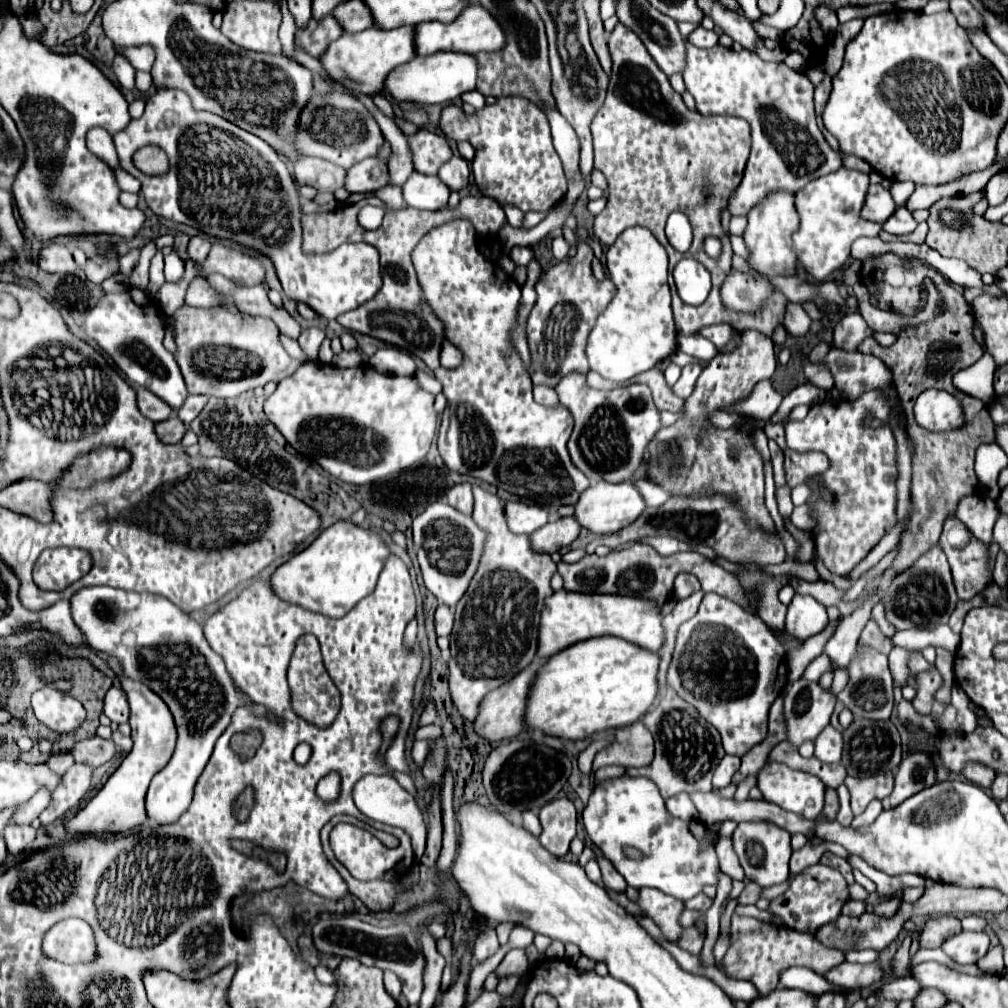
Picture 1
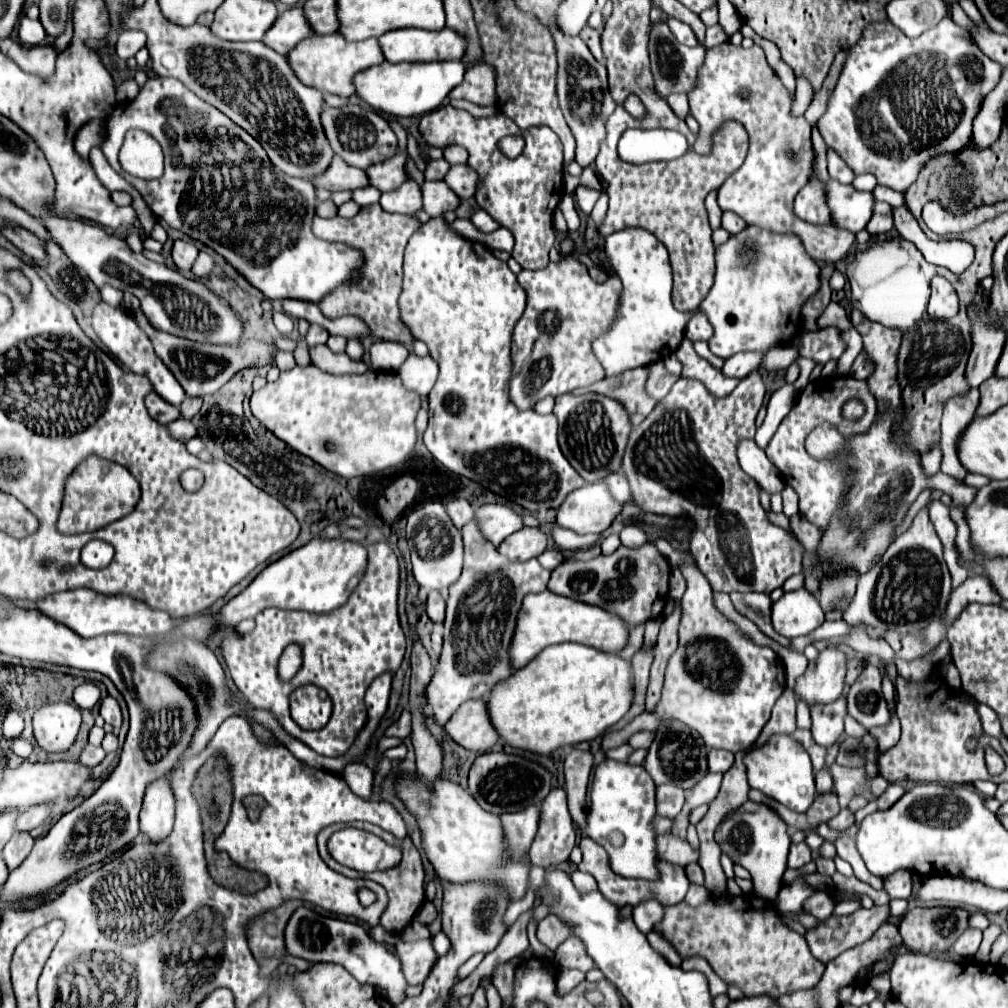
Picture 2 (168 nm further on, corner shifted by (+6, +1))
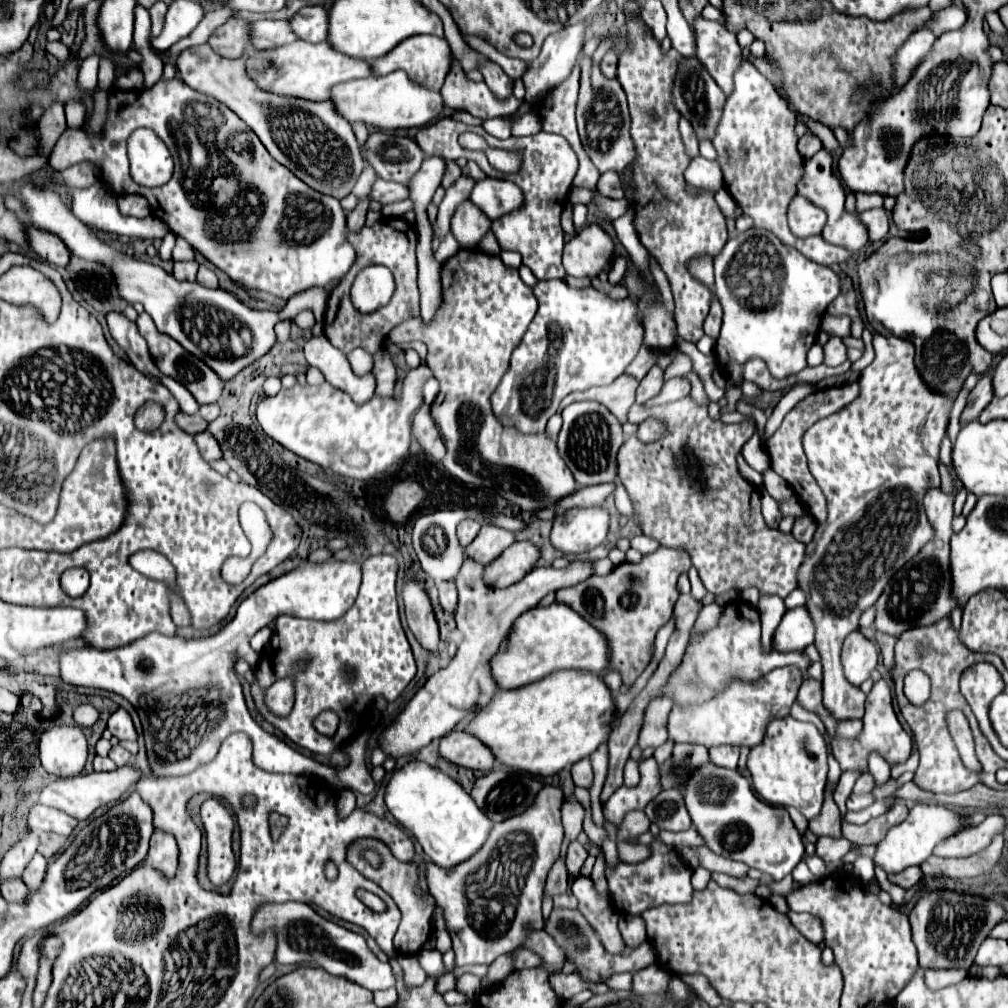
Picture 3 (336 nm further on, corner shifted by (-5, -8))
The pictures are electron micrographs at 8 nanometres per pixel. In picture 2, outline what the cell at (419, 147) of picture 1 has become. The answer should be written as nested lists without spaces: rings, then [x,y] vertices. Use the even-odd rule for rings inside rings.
[[[439,158],[439,160],[433,160],[425,166],[425,180],[443,180],[443,176],[447,174],[447,168],[449,168],[449,162],[445,158]]]

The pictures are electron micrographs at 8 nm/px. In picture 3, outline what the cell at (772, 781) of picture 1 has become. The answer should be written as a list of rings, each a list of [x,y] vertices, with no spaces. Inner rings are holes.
[[[790,715],[772,719],[762,743],[750,749],[746,767],[752,775],[752,787],[764,801],[796,807],[808,821],[820,815],[828,773],[828,747],[816,725],[796,721]]]

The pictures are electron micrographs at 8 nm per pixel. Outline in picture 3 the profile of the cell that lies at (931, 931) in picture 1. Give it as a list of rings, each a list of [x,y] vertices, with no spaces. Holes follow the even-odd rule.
[[[926,891],[910,911],[912,941],[918,947],[922,969],[968,969],[974,963],[980,943],[1004,919],[1004,905],[980,897],[966,897],[960,891]]]

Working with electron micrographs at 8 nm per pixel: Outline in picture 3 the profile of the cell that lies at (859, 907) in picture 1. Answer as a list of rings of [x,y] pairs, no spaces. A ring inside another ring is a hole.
[[[788,911],[786,913],[788,919],[792,921],[792,925],[812,943],[820,943],[822,941],[822,925],[820,921],[814,917],[814,915],[808,915],[808,913],[794,913],[794,911]]]

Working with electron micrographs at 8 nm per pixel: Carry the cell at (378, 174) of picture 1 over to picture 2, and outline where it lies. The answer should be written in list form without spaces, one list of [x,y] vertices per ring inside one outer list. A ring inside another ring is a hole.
[[[395,154],[389,160],[383,160],[383,162],[377,162],[369,168],[365,168],[369,186],[379,188],[381,192],[389,192],[389,190],[395,190],[397,186],[401,186],[407,178],[407,174],[403,170],[403,162],[405,162],[405,158],[401,154]]]

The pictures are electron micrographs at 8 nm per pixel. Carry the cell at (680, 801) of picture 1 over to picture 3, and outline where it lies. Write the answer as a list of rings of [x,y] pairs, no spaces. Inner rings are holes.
[[[678,789],[660,791],[658,797],[654,797],[646,805],[644,813],[650,819],[650,823],[656,823],[664,831],[674,831],[674,833],[686,831],[692,825],[690,815],[686,813],[686,807],[682,801],[682,793]]]

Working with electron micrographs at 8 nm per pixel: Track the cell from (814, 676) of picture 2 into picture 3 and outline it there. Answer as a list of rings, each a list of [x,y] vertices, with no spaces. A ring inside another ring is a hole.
[[[858,629],[844,639],[842,667],[844,675],[852,685],[864,683],[878,663],[878,647],[874,641],[864,637]]]

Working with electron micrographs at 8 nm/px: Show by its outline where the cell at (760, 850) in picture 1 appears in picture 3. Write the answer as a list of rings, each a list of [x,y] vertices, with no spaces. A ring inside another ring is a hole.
[[[708,761],[700,765],[678,789],[684,793],[684,803],[692,817],[692,825],[702,835],[706,847],[710,847],[716,855],[742,861],[748,867],[768,873],[774,881],[790,875],[804,857],[802,835],[794,827],[788,811],[784,807],[760,801],[746,777],[736,769],[716,767]]]

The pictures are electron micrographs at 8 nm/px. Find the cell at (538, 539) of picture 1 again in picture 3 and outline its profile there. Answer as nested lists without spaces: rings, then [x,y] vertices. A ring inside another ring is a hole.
[[[528,541],[512,543],[490,565],[484,567],[484,583],[488,587],[508,587],[524,577],[538,561],[538,549]]]

